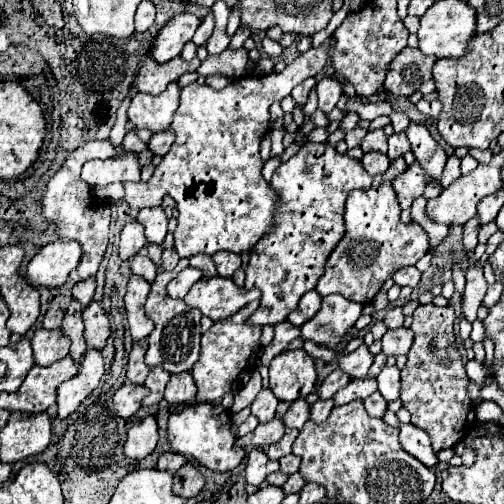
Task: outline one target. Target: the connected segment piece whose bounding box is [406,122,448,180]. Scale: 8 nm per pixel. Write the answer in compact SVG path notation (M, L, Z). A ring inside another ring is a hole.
M410 122L406 134L408 134L408 140L412 144L412 152L418 160L418 164L426 170L428 180L430 178L440 180L442 168L444 168L446 158L448 158L444 148L432 138L430 130L420 122Z

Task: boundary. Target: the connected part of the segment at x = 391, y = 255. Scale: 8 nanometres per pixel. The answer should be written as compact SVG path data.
M382 182L378 188L352 190L346 200L344 226L346 232L328 256L324 274L318 280L316 292L320 296L342 294L348 300L370 304L394 272L416 264L426 252L430 252L426 230L416 222L400 222L400 204L390 182Z

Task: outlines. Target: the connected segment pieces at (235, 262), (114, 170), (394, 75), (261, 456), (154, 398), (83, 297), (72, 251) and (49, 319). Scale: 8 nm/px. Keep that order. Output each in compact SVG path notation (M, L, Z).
M218 252L212 256L216 268L218 268L218 274L224 276L224 278L232 278L232 274L240 268L242 260L240 260L240 254L236 252Z
M126 154L118 160L90 160L82 168L82 180L92 188L106 186L112 182L138 182L140 180L140 164L136 154Z
M404 48L390 64L384 80L384 90L394 96L412 96L420 86L432 78L436 58L424 56L418 48Z
M250 450L248 462L246 462L246 470L244 470L248 484L258 486L258 484L262 484L262 482L266 480L268 474L272 474L272 472L276 472L276 470L278 470L278 462L272 462L272 460L270 460L264 452L260 452L260 450Z
M152 368L144 386L152 392L148 394L142 404L144 406L152 406L152 404L158 404L162 400L162 394L164 394L164 388L166 388L166 382L170 380L170 372L164 372L164 368Z
M96 278L92 280L80 280L74 284L72 288L72 296L82 304L82 306L88 306L92 296L94 296L94 290L96 290Z
M56 240L42 246L28 264L28 280L36 286L62 286L68 274L78 266L82 248L72 240Z
M52 306L52 308L48 308L48 312L46 312L46 316L44 316L44 322L42 322L42 326L44 326L46 330L60 328L60 322L62 322L62 318L64 318L64 312L62 312L58 306Z

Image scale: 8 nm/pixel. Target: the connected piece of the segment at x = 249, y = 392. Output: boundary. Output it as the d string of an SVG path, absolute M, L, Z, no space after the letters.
M254 370L254 372L250 374L250 382L248 382L248 384L244 384L240 390L236 390L232 412L234 412L234 414L238 414L242 408L250 406L250 404L252 404L252 400L256 398L256 394L260 392L260 388L262 388L262 378L260 378L260 372L258 372L258 370Z

